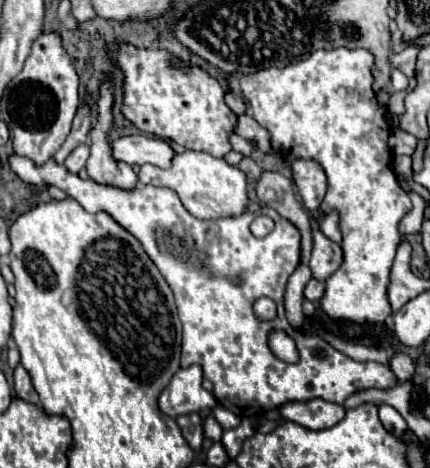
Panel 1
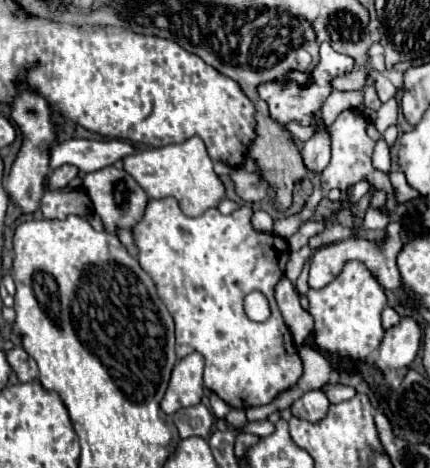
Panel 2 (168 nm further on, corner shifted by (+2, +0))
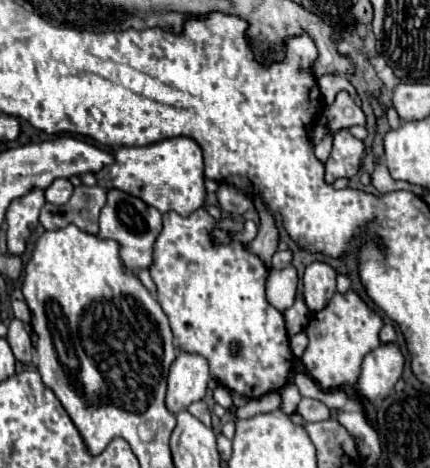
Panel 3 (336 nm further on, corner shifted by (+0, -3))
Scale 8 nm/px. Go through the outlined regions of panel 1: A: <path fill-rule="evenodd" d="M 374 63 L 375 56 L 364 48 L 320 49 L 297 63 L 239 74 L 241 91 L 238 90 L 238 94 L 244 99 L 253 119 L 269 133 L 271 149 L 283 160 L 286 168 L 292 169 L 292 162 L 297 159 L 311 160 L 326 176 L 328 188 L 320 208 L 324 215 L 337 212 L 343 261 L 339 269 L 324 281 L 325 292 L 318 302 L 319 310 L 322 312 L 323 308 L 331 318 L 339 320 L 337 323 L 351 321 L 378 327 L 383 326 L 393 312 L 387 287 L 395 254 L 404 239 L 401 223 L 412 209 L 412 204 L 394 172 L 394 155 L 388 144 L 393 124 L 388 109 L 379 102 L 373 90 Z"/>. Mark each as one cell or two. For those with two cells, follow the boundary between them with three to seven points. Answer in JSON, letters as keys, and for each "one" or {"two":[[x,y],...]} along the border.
{"A":"one"}

